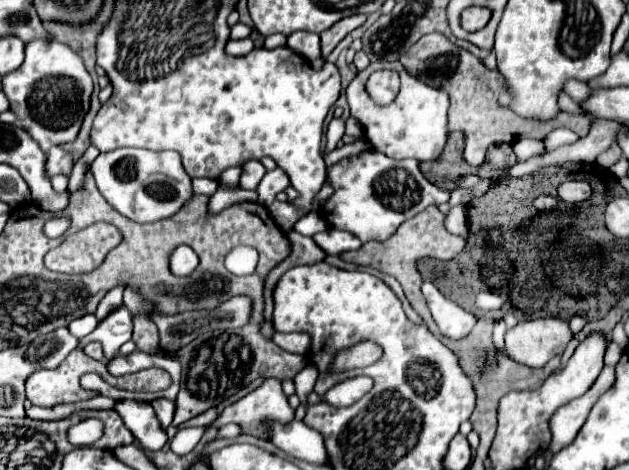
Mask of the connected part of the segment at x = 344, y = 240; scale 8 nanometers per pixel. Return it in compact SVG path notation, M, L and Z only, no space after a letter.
M329 227L323 233L313 235L313 241L327 253L327 255L339 255L341 251L349 251L349 249L357 249L361 247L361 241L349 233L349 231L337 231L333 227Z

